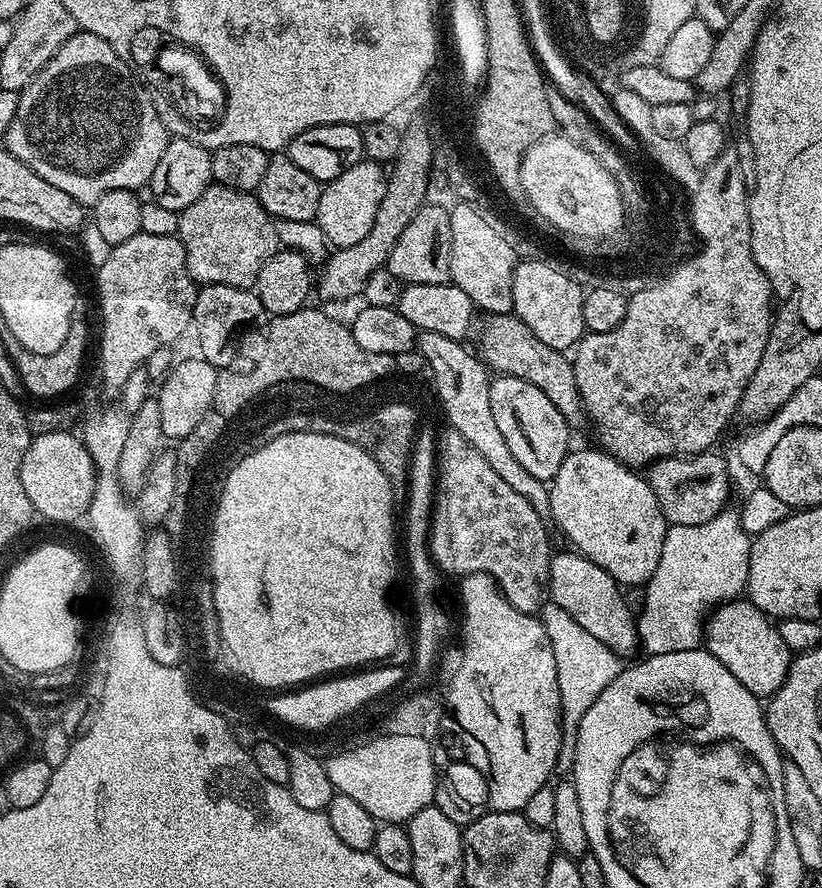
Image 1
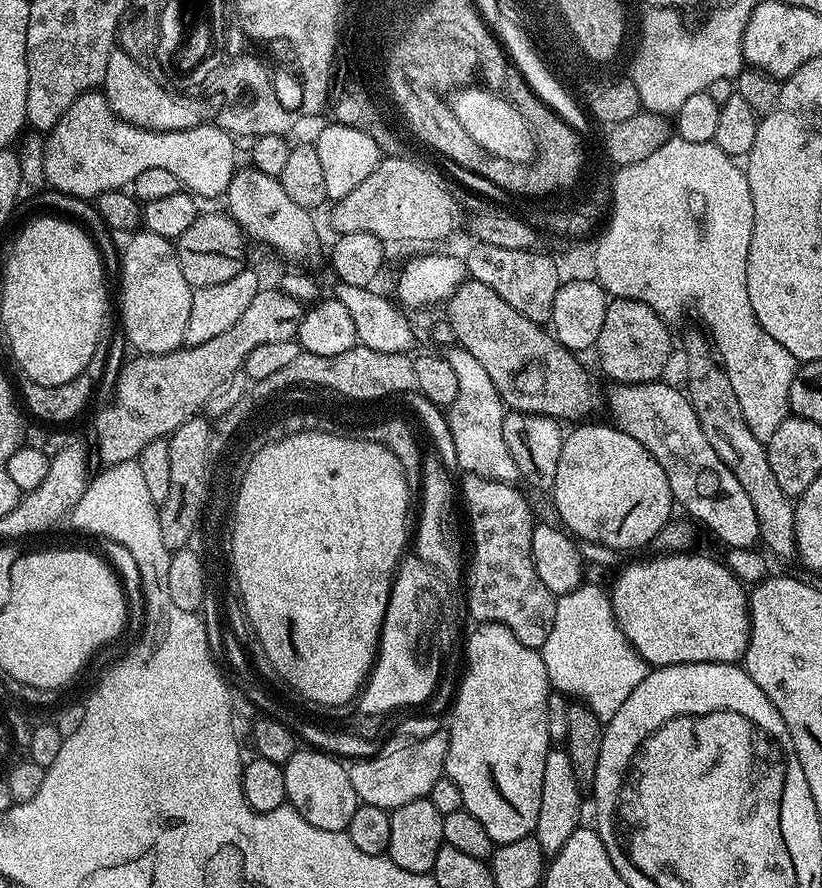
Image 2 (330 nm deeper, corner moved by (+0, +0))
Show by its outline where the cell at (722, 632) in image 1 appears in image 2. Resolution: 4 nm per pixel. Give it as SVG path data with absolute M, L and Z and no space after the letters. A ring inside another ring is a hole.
M658 554L654 560L646 560L642 564L632 564L620 577L615 580L610 588L612 609L616 615L618 626L626 634L641 658L650 666L665 668L671 664L736 664L743 661L744 652L748 649L748 629L750 627L750 600L746 595L745 585L735 576L727 563L711 560L708 556L690 556L692 554Z

